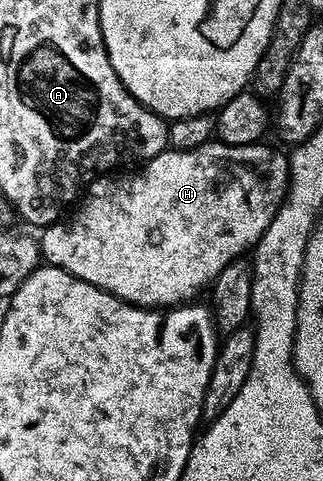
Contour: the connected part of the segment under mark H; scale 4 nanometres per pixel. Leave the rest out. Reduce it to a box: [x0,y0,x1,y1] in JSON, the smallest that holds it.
[39,138,289,310]

